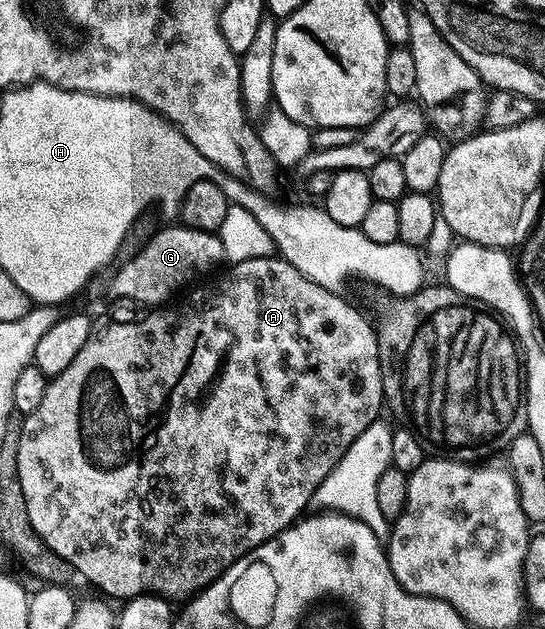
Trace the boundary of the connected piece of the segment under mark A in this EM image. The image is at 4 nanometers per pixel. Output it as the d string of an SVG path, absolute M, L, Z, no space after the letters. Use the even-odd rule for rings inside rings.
M281 256L235 262L229 268L231 269L229 274L222 274L215 282L210 282L207 286L192 291L190 298L184 299L179 306L170 304L165 308L154 308L146 312L143 318L136 319L135 322L114 322L111 326L104 327L99 334L98 331L91 333L90 339L84 344L84 348L80 348L79 354L72 360L72 364L68 364L68 368L64 368L64 372L53 375L47 381L46 391L39 406L36 407L36 412L27 414L22 419L16 464L18 465L20 488L24 492L24 500L28 508L28 520L32 520L32 528L36 528L40 540L44 540L44 544L48 544L48 548L52 548L52 552L56 552L56 556L68 560L68 564L72 564L75 575L79 579L87 578L98 589L95 591L101 592L107 599L129 600L141 594L152 593L167 600L175 600L174 598L186 600L209 586L232 563L243 558L249 550L255 550L260 544L274 538L281 530L287 530L299 518L303 517L305 510L302 509L313 503L316 488L320 488L320 484L326 479L328 472L332 472L332 468L336 468L336 464L340 464L340 456L344 456L344 452L348 452L348 448L352 448L352 440L356 440L356 436L360 436L360 432L364 432L364 428L368 428L368 424L379 421L381 414L378 413L384 410L378 336L372 322L370 326L369 320L352 303L345 302L341 298L343 296L341 293L308 280L308 276L304 276L299 270L292 268L292 264L288 264L286 259Z

